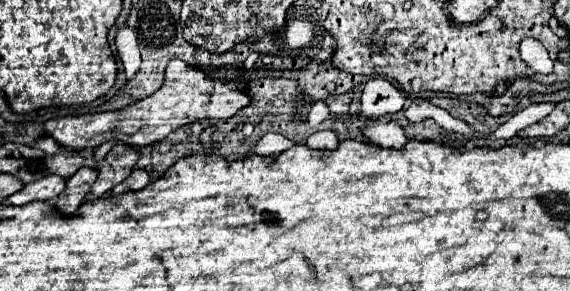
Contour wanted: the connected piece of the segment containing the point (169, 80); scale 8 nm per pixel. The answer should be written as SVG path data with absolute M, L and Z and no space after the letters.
M172 59L166 65L164 85L154 95L144 97L142 101L128 105L120 111L102 113L102 121L84 121L82 125L78 125L78 131L88 131L88 133L68 133L68 131L62 133L62 127L58 127L58 119L46 121L44 131L60 147L66 147L70 151L82 151L86 147L94 149L106 141L122 141L128 145L146 147L146 145L154 145L154 143L166 139L168 133L172 133L178 127L190 125L200 119L214 119L214 117L228 119L246 105L250 105L250 95L244 93L242 89L230 87L228 83L222 83L216 79L210 79L210 75L206 75L202 69L190 67L188 63L184 63L180 59Z

